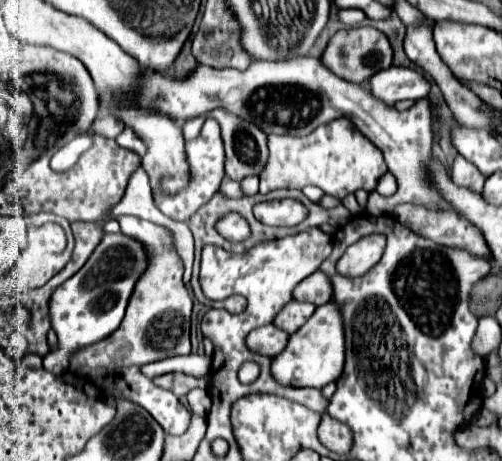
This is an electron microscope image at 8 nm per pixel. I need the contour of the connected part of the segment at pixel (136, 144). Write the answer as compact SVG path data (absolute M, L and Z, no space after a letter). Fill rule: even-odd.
M123 129L119 135L117 135L117 145L121 145L121 147L127 147L127 149L131 149L131 151L137 151L141 157L145 155L145 145L143 145L143 141L139 139L139 137L135 137L135 133L133 133L133 129Z

